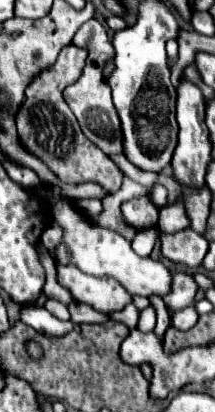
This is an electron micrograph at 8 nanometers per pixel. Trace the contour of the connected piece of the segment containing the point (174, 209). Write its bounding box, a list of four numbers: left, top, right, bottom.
[158,196,190,232]

